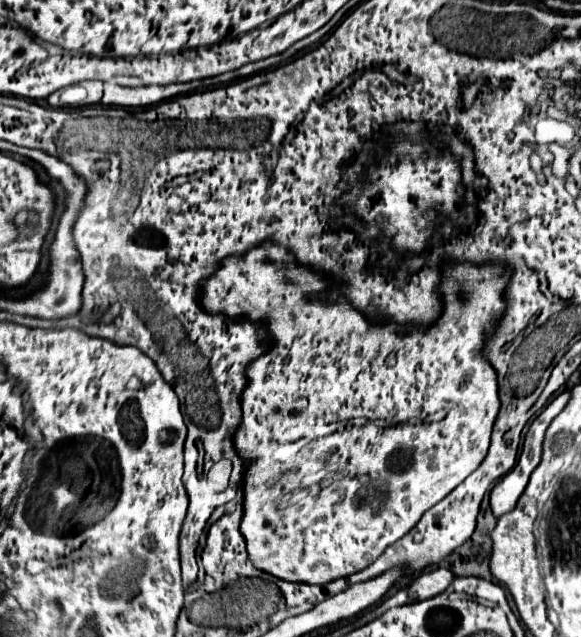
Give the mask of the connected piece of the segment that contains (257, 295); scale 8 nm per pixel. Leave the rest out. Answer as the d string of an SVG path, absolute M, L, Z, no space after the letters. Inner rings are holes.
M265 243L265 245L255 247L253 251L249 251L245 257L241 257L241 261L225 259L221 269L217 269L217 273L207 283L203 283L203 287L201 287L201 305L205 305L205 309L209 313L223 313L223 315L229 315L233 319L239 319L239 317L245 317L245 315L249 319L265 319L265 315L269 315L269 319L273 319L273 323L269 323L269 331L273 331L273 347L261 359L257 359L257 363L253 363L253 367L249 367L249 387L245 389L245 395L241 395L245 419L233 435L235 449L239 451L239 455L246 466L243 478L244 514L241 533L245 535L245 541L247 541L247 547L249 547L249 559L261 571L267 571L267 573L271 573L275 577L281 577L285 581L303 581L303 583L321 585L321 583L329 583L329 581L339 579L339 577L349 577L349 575L369 567L385 551L387 545L395 543L409 529L413 529L417 525L417 521L421 519L421 515L429 507L439 503L447 493L451 493L467 475L471 475L471 471L477 469L479 463L483 461L483 457L487 455L493 421L495 421L497 411L499 411L499 397L497 397L497 375L495 375L490 363L483 359L481 349L483 349L483 343L485 343L487 335L495 329L495 325L497 325L497 321L499 321L499 317L505 309L501 293L507 285L509 269L507 269L507 265L446 264L445 277L447 277L447 281L441 283L441 291L445 293L443 317L427 333L413 331L413 335L397 335L397 327L389 327L389 325L377 327L375 323L365 323L365 317L357 315L357 311L353 311L353 307L349 307L349 301L345 301L345 299L339 299L335 305L309 301L307 295L309 293L321 293L327 287L327 279L323 277L323 273L317 273L309 267L297 265L285 249L279 249L279 247L273 247L271 243ZM313 283L317 285L315 291L311 291ZM455 295L461 295L461 301L457 305L455 305ZM287 379L291 379L293 383L287 385L285 383ZM299 467L313 469L315 475L319 473L319 477L307 477L305 479L305 475L309 475L309 471L299 469ZM273 477L279 477L277 483L267 487L267 481L273 479Z

